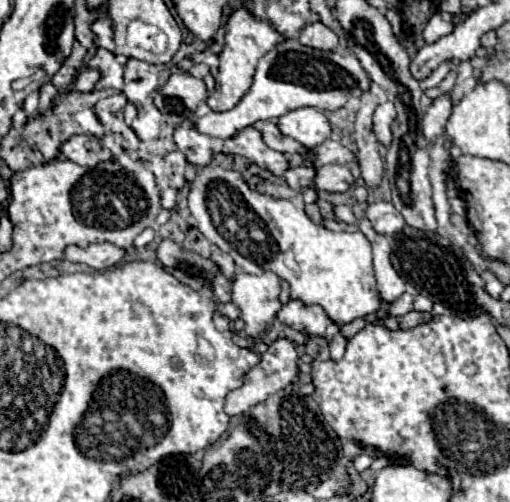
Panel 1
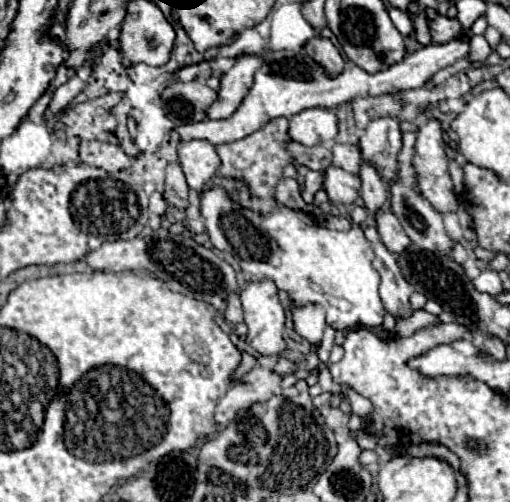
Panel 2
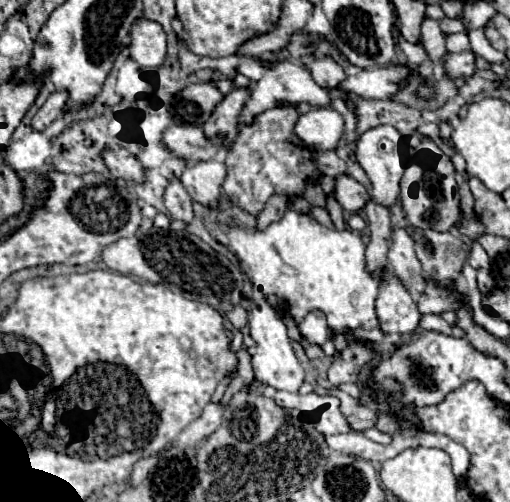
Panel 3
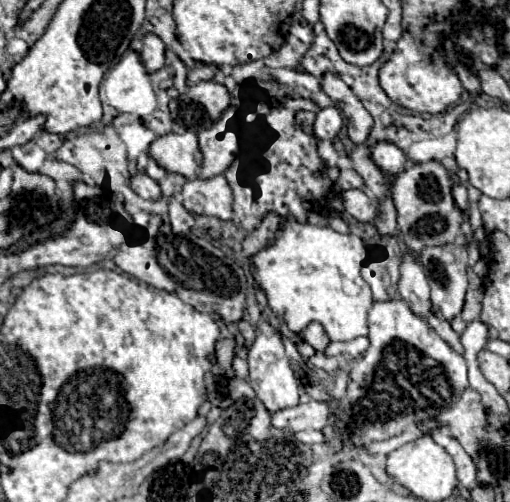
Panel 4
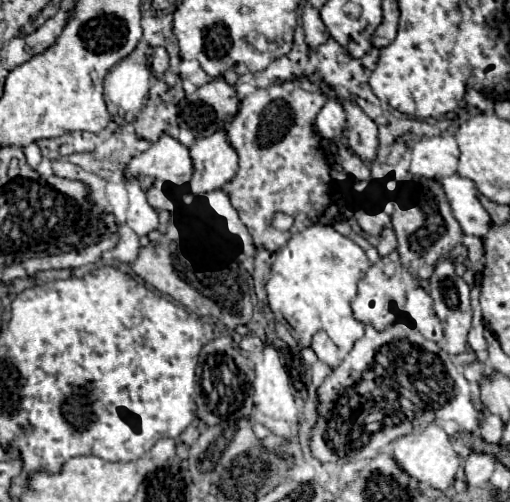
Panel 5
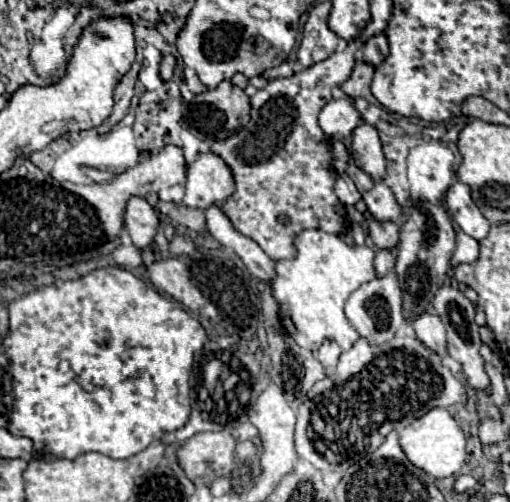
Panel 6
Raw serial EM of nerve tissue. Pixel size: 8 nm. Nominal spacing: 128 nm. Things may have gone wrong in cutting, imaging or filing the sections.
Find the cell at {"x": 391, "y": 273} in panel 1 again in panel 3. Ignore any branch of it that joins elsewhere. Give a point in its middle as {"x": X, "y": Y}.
{"x": 397, "y": 314}

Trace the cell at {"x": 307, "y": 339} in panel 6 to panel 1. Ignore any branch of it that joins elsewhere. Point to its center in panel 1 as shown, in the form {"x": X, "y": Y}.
{"x": 331, "y": 269}

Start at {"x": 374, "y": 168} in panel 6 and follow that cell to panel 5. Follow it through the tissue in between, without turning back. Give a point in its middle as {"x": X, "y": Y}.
{"x": 362, "y": 133}

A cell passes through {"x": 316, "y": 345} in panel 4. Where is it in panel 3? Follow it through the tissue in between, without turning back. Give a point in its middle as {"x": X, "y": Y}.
{"x": 314, "y": 328}

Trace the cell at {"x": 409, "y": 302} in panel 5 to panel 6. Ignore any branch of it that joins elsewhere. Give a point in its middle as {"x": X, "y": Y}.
{"x": 432, "y": 334}

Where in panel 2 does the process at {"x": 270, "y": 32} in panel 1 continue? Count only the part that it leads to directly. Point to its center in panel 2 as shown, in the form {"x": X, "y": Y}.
{"x": 236, "y": 85}

